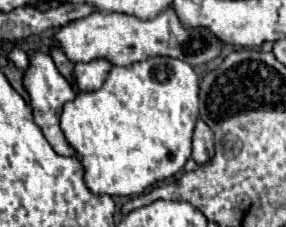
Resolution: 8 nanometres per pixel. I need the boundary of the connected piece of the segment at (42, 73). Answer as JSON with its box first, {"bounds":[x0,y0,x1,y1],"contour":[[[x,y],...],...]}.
{"bounds":[24,51,76,155],"contour":[[[36,51],[30,57],[30,69],[24,73],[24,87],[30,93],[30,101],[32,101],[32,111],[34,111],[34,121],[36,125],[42,129],[44,137],[48,139],[48,143],[52,145],[52,149],[60,155],[74,155],[76,151],[68,145],[62,129],[60,129],[60,113],[62,113],[62,105],[72,101],[76,97],[74,87],[58,73],[52,57],[48,53]]]}

